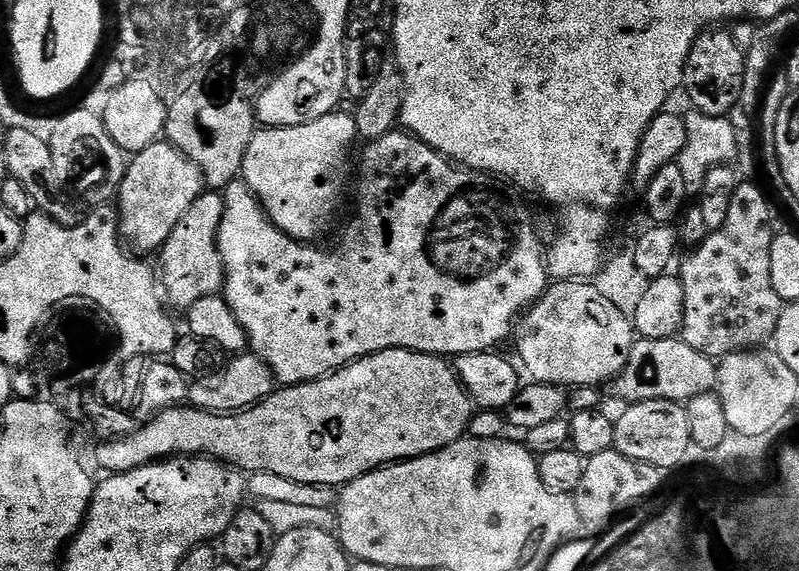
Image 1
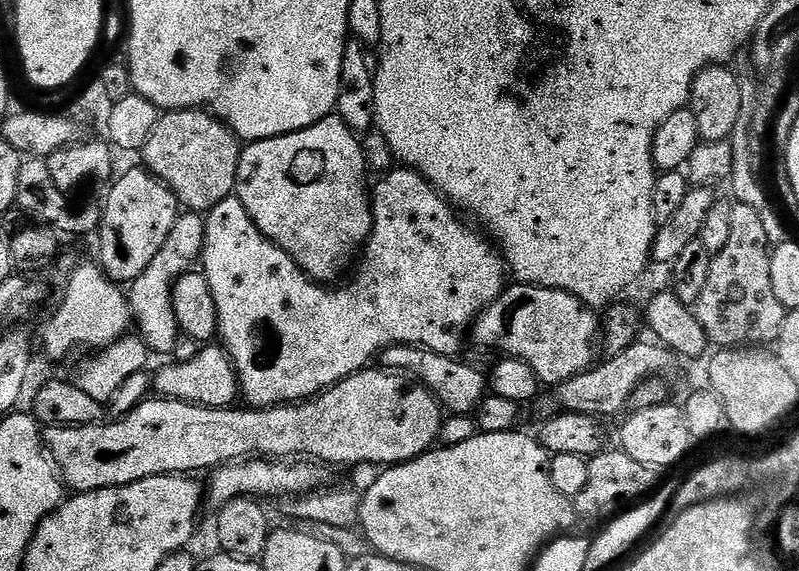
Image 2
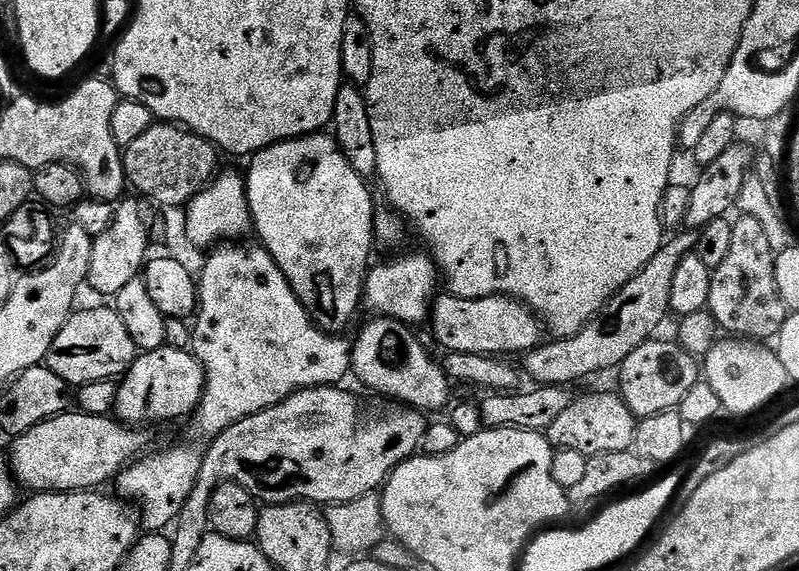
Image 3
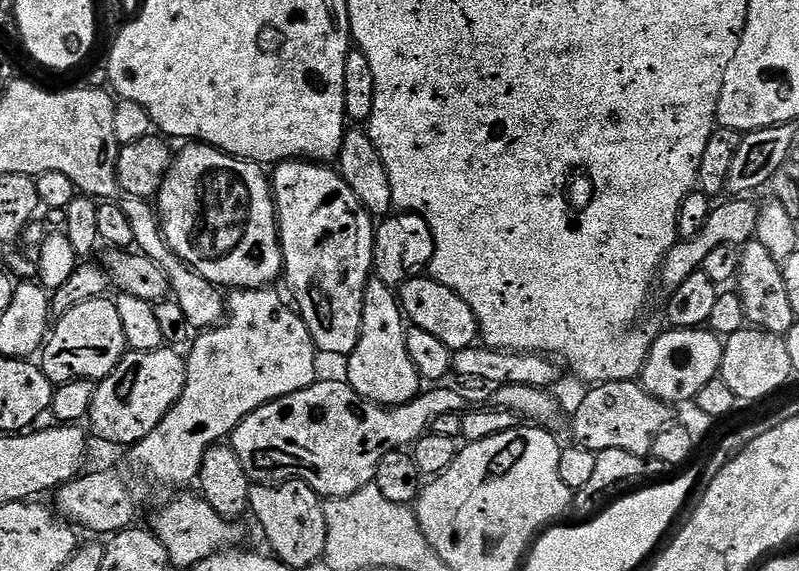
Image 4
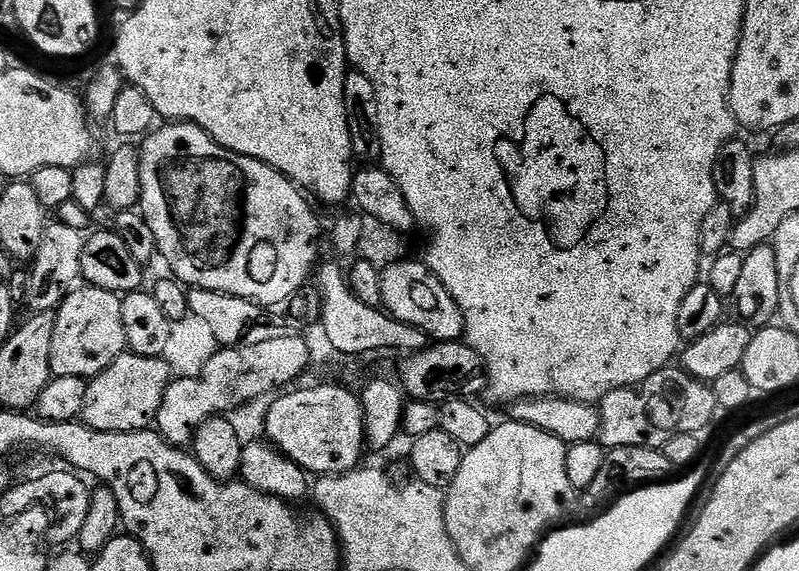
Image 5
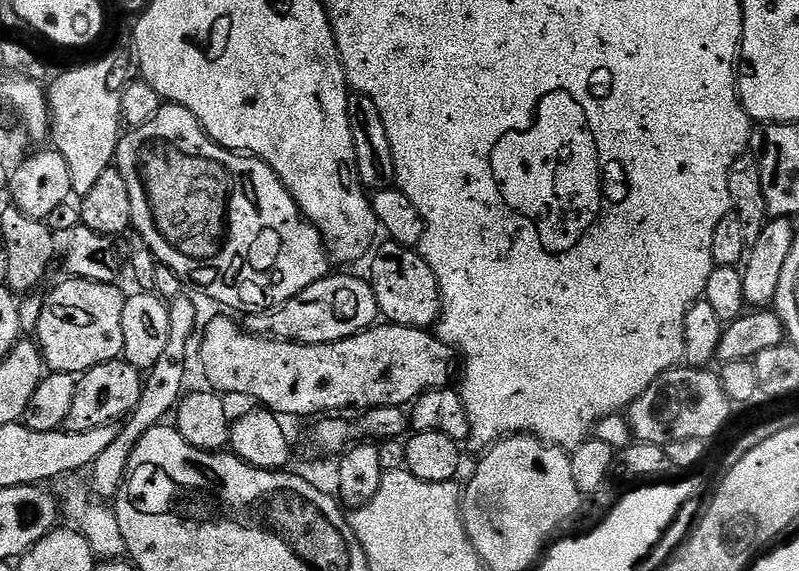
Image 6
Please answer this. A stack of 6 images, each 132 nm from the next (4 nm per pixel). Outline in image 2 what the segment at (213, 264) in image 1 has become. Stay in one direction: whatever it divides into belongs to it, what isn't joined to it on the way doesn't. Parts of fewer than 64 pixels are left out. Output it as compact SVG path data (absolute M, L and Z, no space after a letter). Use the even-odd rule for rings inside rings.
M185 211L177 215L166 242L162 242L162 250L154 254L150 266L146 266L146 270L142 270L142 274L138 274L138 278L132 281L127 289L126 295L135 331L153 353L171 354L182 335L172 305L172 288L176 284L176 279L189 271L195 265L192 264L195 260L197 263L201 259L203 251L204 216L199 212Z

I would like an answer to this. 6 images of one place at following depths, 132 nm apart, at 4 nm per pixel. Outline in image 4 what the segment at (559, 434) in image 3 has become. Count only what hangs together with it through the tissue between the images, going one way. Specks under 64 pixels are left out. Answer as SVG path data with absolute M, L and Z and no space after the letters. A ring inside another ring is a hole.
M611 380L587 389L576 413L571 413L571 443L591 452L602 450L630 450L630 454L647 456L652 451L654 438L673 423L674 412L663 400L654 398L636 380Z

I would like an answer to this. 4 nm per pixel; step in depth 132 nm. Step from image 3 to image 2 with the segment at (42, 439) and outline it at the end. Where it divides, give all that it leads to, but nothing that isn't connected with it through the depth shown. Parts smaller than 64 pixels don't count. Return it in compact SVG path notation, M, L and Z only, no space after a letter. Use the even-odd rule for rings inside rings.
M369 366L339 380L318 396L295 404L278 404L275 408L207 408L201 404L187 404L184 400L146 398L129 416L113 419L113 424L97 422L49 427L44 432L44 442L65 485L73 493L121 488L151 476L207 473L221 464L245 458L311 458L321 465L402 464L429 451L439 441L442 405L419 379L377 368Z

